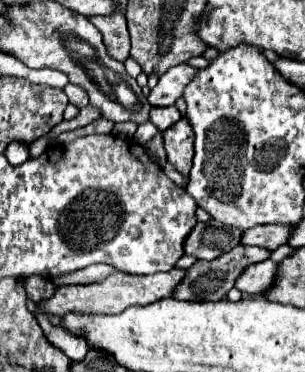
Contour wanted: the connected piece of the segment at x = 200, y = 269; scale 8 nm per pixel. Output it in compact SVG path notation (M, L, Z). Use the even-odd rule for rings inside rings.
M238 244L236 248L232 248L230 252L222 254L216 260L196 260L196 264L192 268L186 270L184 280L180 282L180 288L176 288L174 298L176 300L224 300L226 294L234 288L234 282L238 280L238 276L250 266L250 264L258 264L270 258L270 250L266 248L258 248L258 246L242 246Z

